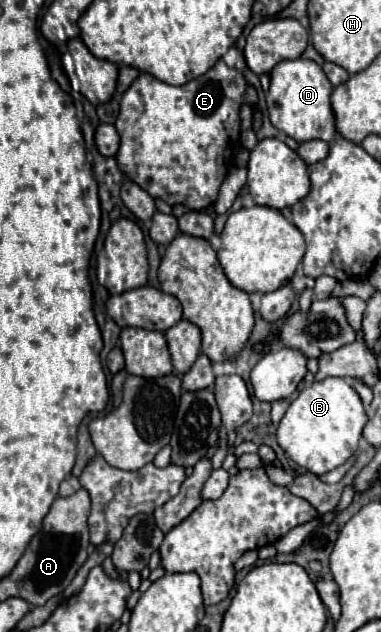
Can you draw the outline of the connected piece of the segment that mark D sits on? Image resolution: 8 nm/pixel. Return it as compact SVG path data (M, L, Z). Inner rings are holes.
M306 58L280 62L270 72L270 90L266 94L270 122L296 142L308 142L308 140L334 142L338 136L334 130L330 94L332 94L332 84L316 62Z

